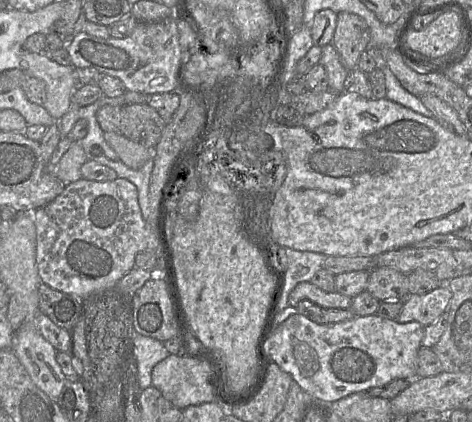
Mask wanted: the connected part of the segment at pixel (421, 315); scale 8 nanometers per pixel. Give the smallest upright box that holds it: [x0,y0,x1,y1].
[396,284,452,327]

